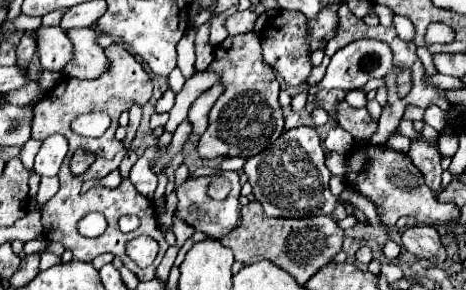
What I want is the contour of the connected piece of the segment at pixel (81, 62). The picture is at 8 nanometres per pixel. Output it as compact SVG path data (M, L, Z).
M71 29L67 35L75 47L75 59L65 71L69 77L97 79L109 71L109 59L105 55L105 49L97 43L99 33L95 29Z

